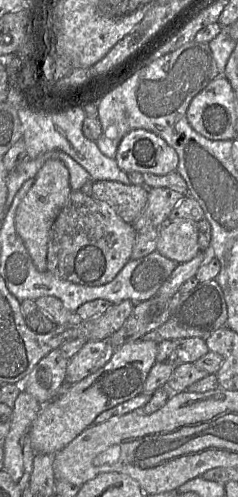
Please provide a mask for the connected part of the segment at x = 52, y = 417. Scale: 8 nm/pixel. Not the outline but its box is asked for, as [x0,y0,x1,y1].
[29,340,158,455]

